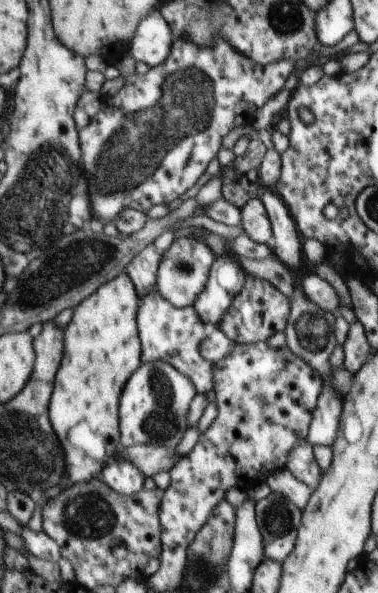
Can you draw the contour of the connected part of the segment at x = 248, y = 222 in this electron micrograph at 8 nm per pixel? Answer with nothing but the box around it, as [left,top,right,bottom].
[241,198,273,245]

